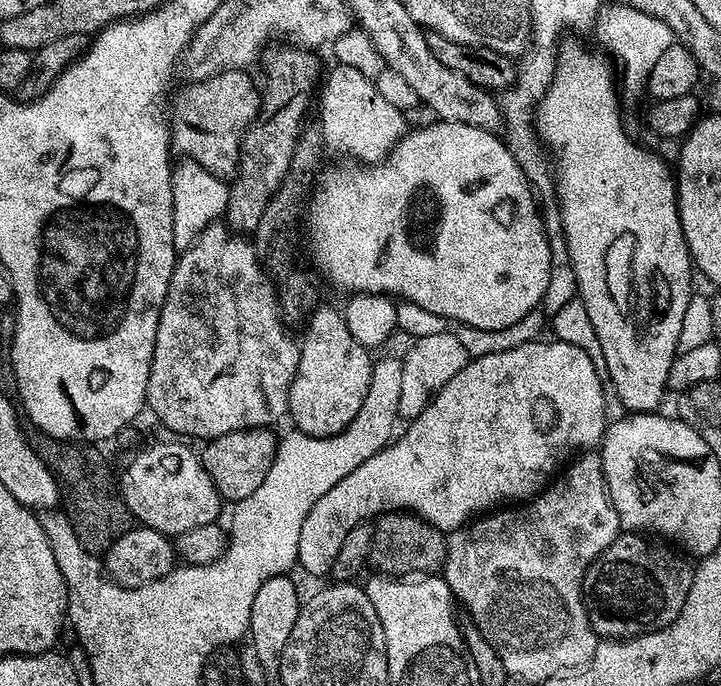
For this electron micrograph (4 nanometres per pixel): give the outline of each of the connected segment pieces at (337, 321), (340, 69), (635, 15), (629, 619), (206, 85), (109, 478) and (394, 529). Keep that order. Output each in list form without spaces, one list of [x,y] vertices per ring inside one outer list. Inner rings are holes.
[[[317,305],[303,332],[287,415],[297,431],[310,437],[330,437],[342,432],[362,408],[369,392],[374,360],[370,358],[369,349],[355,341],[350,330],[346,329],[344,315],[338,308]]]
[[[337,63],[326,72],[322,87],[318,92],[318,108],[320,104],[320,121],[318,127],[324,136],[325,145],[336,152],[345,152],[348,158],[365,166],[378,164],[392,153],[392,148],[404,136],[406,131],[405,113],[399,112],[382,94],[378,94],[375,79],[371,75],[356,70],[352,66]]]
[[[623,2],[605,3],[596,15],[594,33],[601,49],[614,61],[618,69],[618,92],[625,105],[632,104],[645,95],[650,70],[665,51],[670,50],[674,37],[670,26],[642,10],[628,8]]]
[[[621,534],[593,564],[588,565],[580,591],[584,597],[584,609],[597,637],[610,640],[630,640],[633,636],[645,636],[647,632],[657,632],[668,627],[682,610],[686,598],[690,596],[690,586],[694,575],[693,565],[683,555],[675,556],[640,534]]]
[[[230,70],[217,76],[211,76],[205,80],[185,83],[185,88],[180,93],[175,93],[170,104],[170,148],[177,157],[187,158],[198,162],[210,174],[214,174],[225,182],[236,179],[236,171],[240,165],[240,147],[244,141],[244,135],[248,133],[248,127],[256,120],[260,113],[261,89],[248,77],[244,70]]]
[[[35,426],[29,427],[27,433],[30,446],[54,474],[60,488],[63,511],[72,523],[71,532],[78,536],[78,542],[82,542],[90,555],[103,557],[110,546],[122,538],[122,534],[134,527],[134,517],[120,495],[117,477],[114,472],[112,476],[103,454],[96,449],[99,447],[73,446],[63,440],[55,440]]]
[[[401,510],[375,517],[372,524],[372,549],[368,558],[377,573],[391,574],[397,578],[409,574],[436,574],[443,569],[447,553],[447,535],[415,512]]]

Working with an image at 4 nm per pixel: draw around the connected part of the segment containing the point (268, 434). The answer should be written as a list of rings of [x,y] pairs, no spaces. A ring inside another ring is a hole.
[[[271,427],[247,428],[222,434],[203,445],[204,468],[214,482],[221,501],[245,500],[250,498],[250,494],[254,494],[254,490],[258,490],[258,486],[262,486],[262,478],[266,478],[278,447],[278,436],[275,436],[272,431]]]

